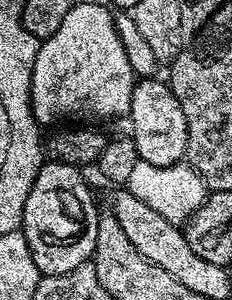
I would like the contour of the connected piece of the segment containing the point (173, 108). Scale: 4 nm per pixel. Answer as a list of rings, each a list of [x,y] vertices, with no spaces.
[[[144,77],[139,80],[132,94],[130,109],[128,115],[132,119],[132,128],[130,134],[132,140],[136,143],[136,148],[140,154],[140,159],[150,165],[162,165],[169,167],[175,163],[181,162],[186,156],[186,116],[182,113],[182,105],[178,105],[178,97],[174,97],[171,86],[163,78],[152,79],[156,77]]]

